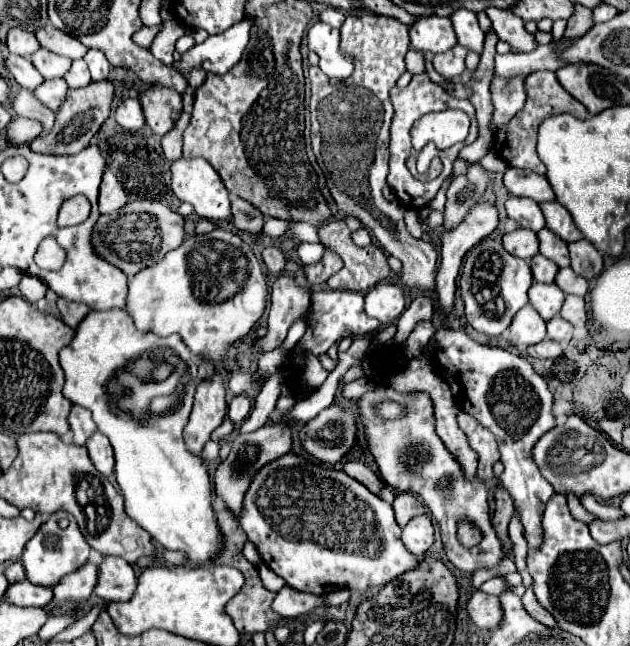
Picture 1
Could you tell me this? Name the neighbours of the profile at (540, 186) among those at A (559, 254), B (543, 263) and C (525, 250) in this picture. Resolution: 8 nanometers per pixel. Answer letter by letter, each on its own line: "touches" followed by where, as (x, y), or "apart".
A: apart
B: apart
C: apart

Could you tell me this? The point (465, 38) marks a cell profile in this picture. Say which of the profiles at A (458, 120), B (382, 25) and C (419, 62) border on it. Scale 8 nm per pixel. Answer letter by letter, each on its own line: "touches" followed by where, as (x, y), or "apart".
A: apart
B: apart
C: apart

